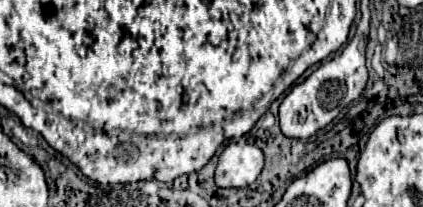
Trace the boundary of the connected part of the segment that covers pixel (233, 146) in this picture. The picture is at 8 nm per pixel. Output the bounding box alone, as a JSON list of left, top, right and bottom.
[215,142,263,188]

